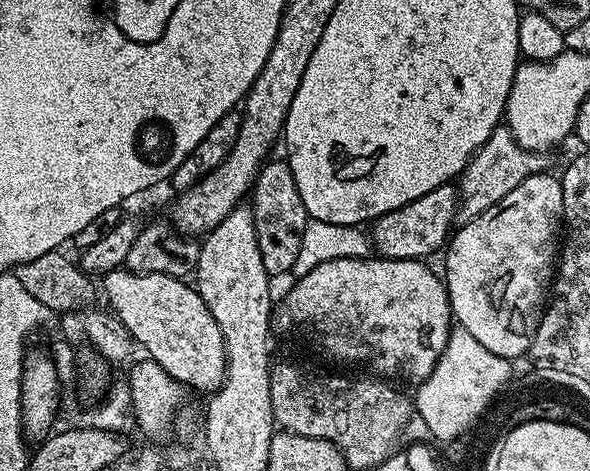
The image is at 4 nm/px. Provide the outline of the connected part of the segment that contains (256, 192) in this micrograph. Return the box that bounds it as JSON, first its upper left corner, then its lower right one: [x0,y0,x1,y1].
[252,160,308,275]

